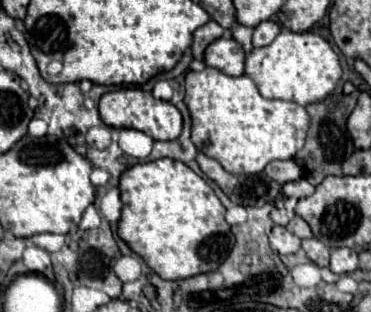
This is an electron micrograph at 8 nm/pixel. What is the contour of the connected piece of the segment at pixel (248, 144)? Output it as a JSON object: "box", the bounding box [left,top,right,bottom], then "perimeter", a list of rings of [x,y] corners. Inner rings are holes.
{"box":[184,67,308,173],"perimeter":[[[206,67],[204,71],[188,71],[186,73],[186,95],[184,103],[192,117],[192,143],[196,149],[212,159],[216,159],[228,173],[262,173],[264,167],[274,159],[294,159],[294,155],[304,147],[306,131],[308,131],[308,113],[306,107],[290,101],[272,101],[264,99],[254,85],[254,81],[246,75],[228,77],[214,67]]]}

